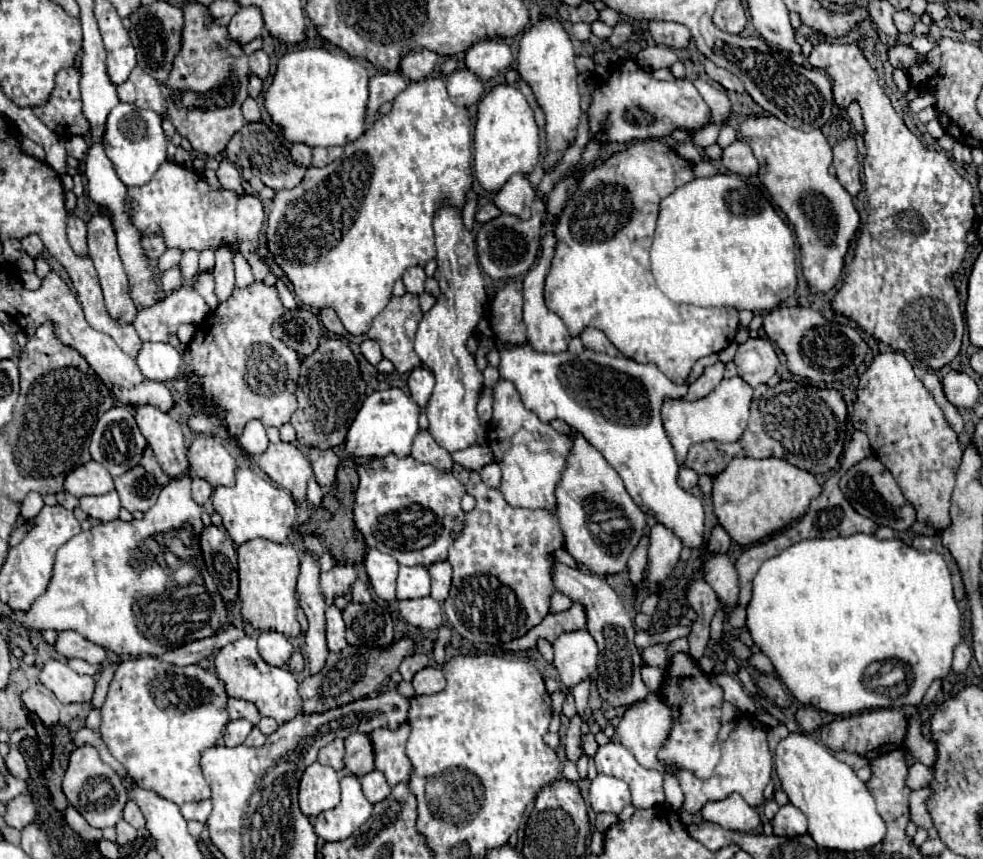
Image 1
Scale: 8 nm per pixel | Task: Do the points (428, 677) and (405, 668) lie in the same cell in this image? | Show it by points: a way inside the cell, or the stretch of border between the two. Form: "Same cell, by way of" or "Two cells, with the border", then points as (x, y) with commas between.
Two cells, with the border (412, 683), (415, 674), (417, 674), (419, 670), (423, 670), (423, 668), (426, 668), (429, 665)

